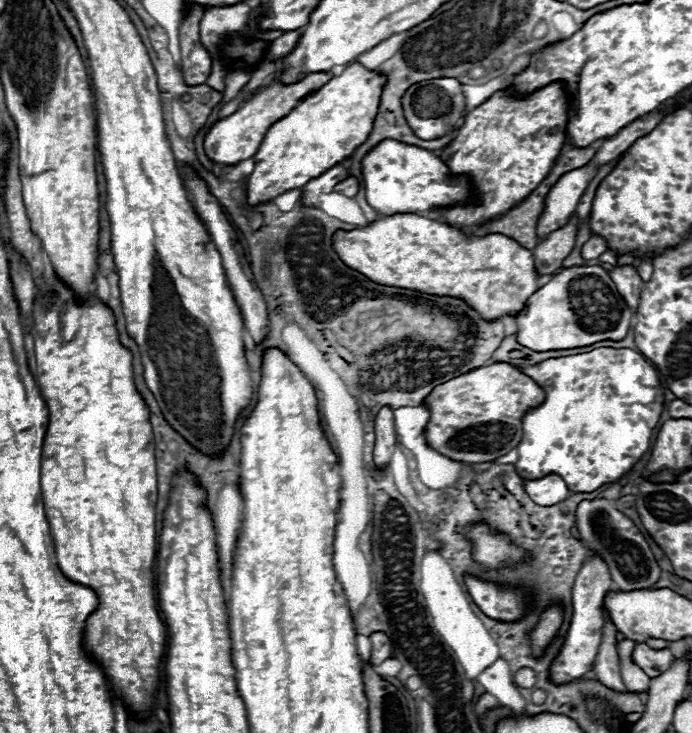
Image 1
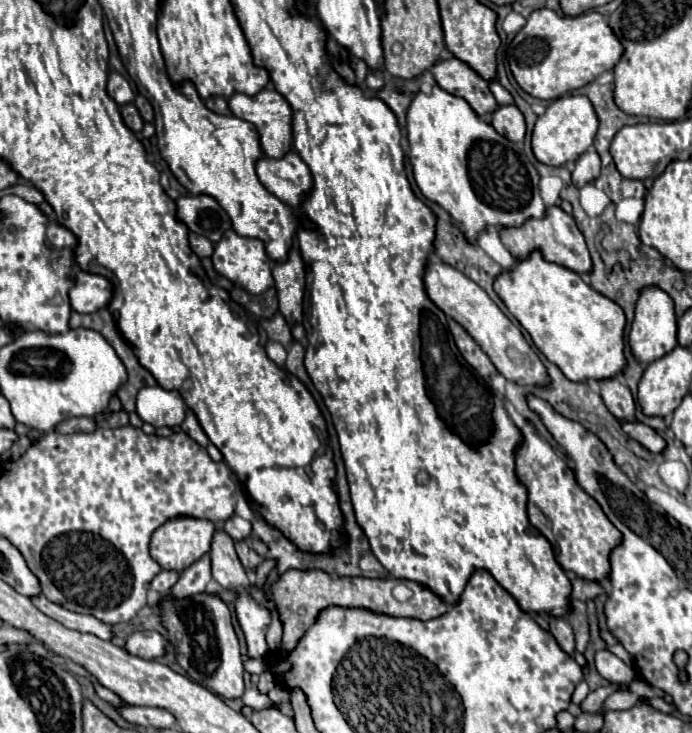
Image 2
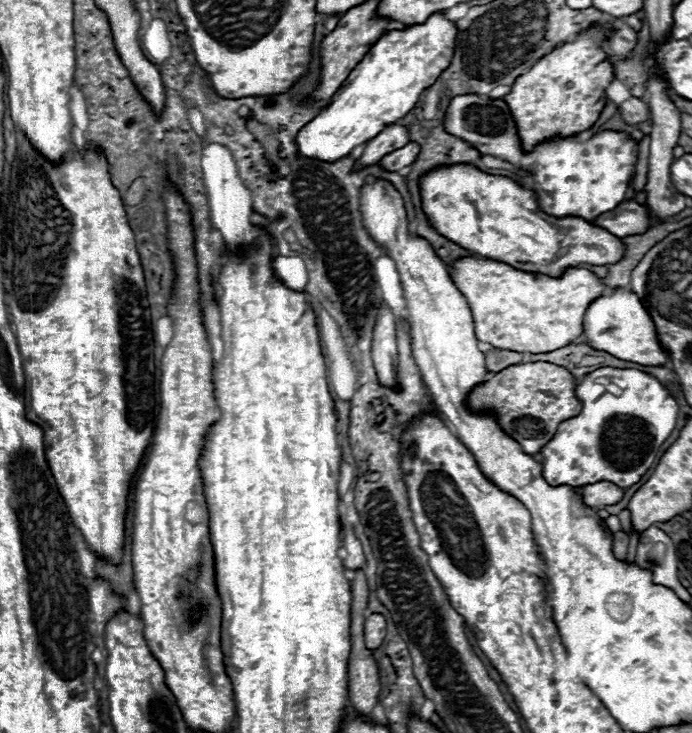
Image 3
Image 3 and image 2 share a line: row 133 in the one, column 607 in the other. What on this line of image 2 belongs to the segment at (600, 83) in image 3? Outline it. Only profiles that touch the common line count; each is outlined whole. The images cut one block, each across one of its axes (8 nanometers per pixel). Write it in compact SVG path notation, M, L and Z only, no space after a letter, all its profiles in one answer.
M528 424L522 430L524 442L516 452L516 472L520 482L528 488L528 518L530 524L552 544L554 556L564 570L592 582L602 582L610 576L610 552L620 546L622 534L606 518L598 502L588 496L576 482L574 472L544 442Z

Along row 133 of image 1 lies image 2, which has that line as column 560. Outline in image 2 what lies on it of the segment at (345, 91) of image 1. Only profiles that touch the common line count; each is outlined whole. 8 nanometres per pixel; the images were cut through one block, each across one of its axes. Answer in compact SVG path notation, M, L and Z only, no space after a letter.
M532 252L528 260L516 262L512 272L504 272L494 282L496 294L506 304L508 312L520 322L520 326L532 336L536 348L556 364L562 374L572 382L588 382L588 380L610 380L626 370L624 356L624 312L610 298L592 290L576 272L562 268L558 264L546 262L540 252Z

